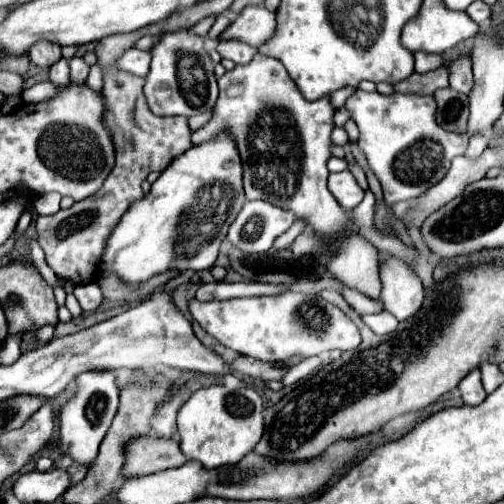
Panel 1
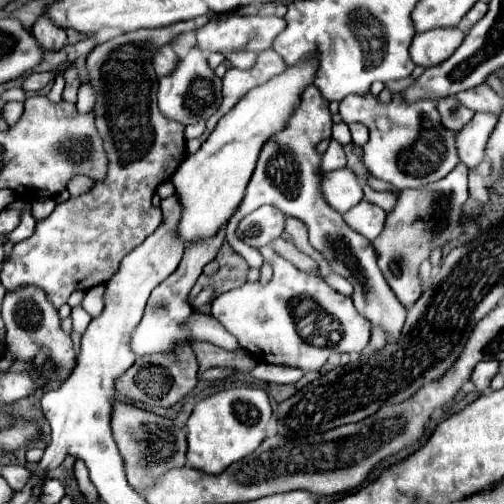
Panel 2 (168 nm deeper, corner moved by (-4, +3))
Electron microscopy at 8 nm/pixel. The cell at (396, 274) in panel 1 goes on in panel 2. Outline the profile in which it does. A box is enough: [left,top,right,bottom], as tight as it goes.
[371,163,467,307]

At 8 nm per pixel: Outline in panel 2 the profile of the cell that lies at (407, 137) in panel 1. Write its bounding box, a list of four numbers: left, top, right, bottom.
[339,95,459,191]

